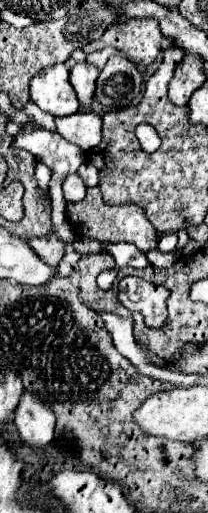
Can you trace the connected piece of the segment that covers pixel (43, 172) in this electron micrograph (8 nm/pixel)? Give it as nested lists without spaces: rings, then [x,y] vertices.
[[[38,163],[36,165],[36,179],[38,179],[38,185],[42,187],[42,191],[48,195],[48,183],[50,183],[50,175],[52,171],[44,165],[44,163]]]

